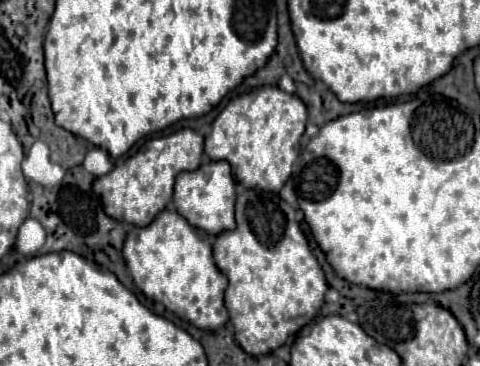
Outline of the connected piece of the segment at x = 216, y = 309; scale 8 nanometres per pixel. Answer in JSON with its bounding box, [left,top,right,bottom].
[124,210,228,330]

